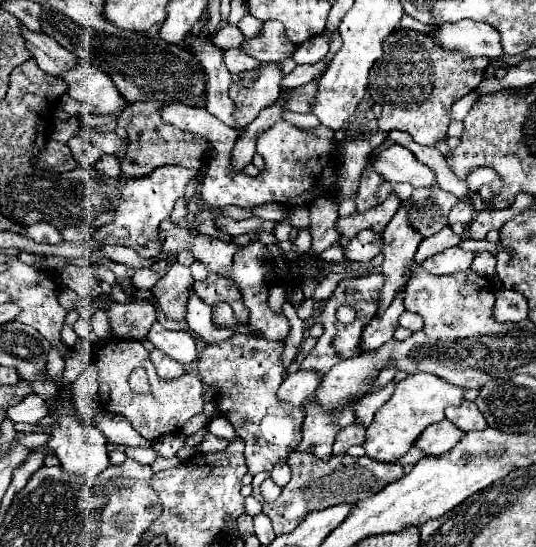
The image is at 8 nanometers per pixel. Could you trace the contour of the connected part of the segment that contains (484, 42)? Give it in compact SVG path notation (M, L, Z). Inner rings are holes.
M461 20L457 24L441 24L427 36L443 50L457 50L469 58L487 56L493 60L503 54L497 30L485 22Z

